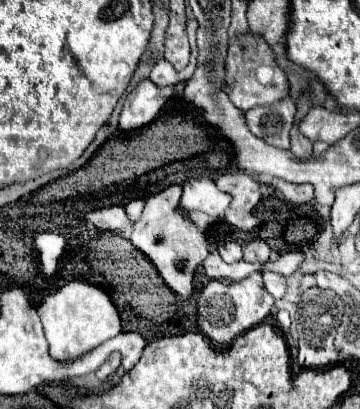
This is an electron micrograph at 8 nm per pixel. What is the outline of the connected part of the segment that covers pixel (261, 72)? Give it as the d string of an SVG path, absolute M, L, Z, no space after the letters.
M245 33L245 39L241 41L233 39L229 43L225 71L227 71L225 91L231 97L231 103L239 107L241 111L249 111L257 105L275 105L275 103L281 103L289 95L289 81L285 73L281 73L281 69L275 65L269 45L265 45L263 39L253 37L251 33Z

